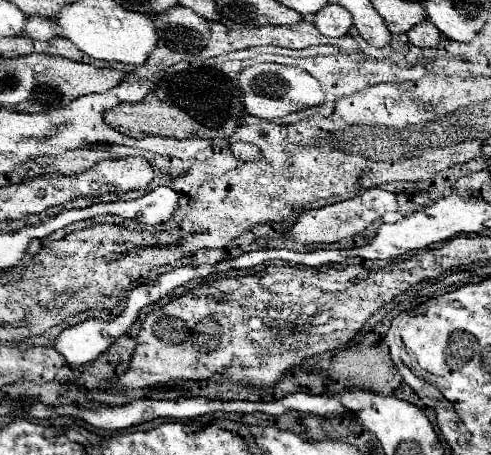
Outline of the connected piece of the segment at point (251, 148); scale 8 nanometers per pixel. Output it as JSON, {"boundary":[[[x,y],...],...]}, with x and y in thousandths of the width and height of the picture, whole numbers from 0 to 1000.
{"boundary":[[[477,312],[473,338],[489,356],[517,356],[517,352],[530,347],[530,325],[517,321],[517,316],[501,316],[501,312]]]}

